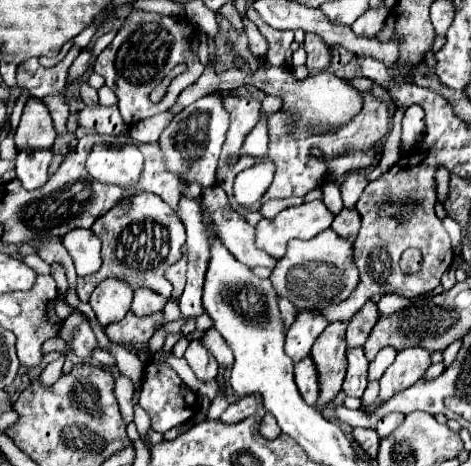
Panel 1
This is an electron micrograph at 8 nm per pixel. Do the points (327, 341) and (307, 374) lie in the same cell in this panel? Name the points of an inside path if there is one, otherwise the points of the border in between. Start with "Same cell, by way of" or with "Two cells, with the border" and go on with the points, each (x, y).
Two cells, with the border (311, 356), (314, 359), (315, 367), (318, 369), (321, 384), (320, 395), (315, 406)

